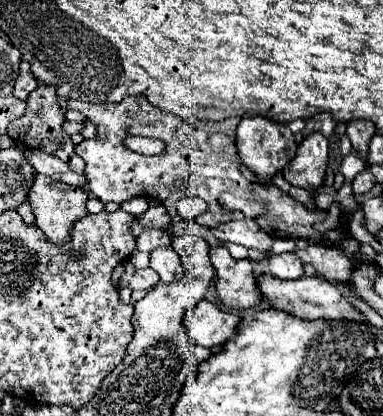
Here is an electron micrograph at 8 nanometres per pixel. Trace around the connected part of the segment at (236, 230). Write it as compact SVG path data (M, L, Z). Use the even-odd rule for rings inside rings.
M252 218L224 222L216 226L212 234L223 242L242 245L247 249L258 248L268 252L272 248L272 238L266 232L262 232L262 228L258 228L258 224Z

